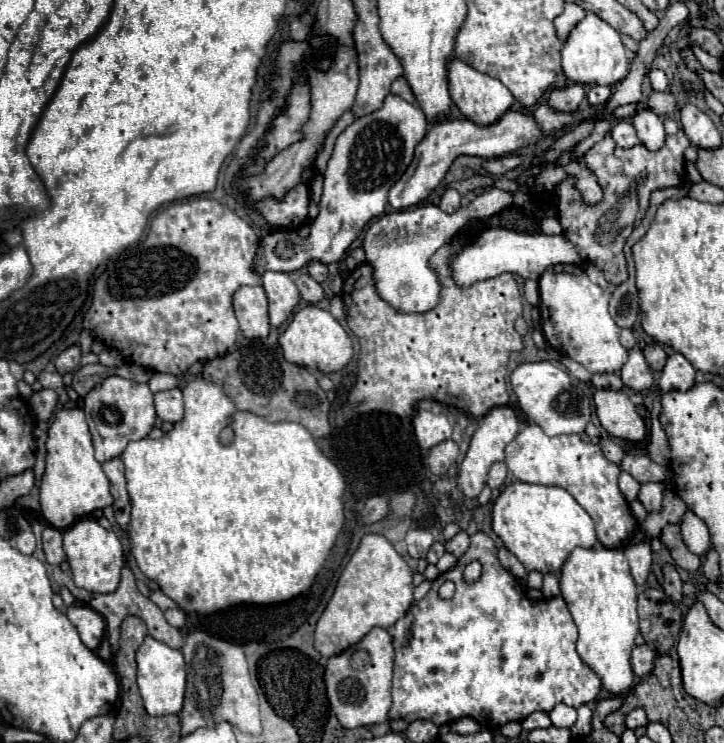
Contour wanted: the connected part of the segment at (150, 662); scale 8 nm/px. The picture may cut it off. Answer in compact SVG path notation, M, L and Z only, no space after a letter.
M147 636L137 650L137 684L145 704L145 710L151 716L165 716L165 714L179 714L183 708L183 694L185 694L185 660L181 650L167 646L165 642Z

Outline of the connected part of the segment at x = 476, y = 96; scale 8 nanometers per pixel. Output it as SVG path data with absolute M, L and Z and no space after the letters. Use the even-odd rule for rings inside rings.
M451 60L449 64L449 92L453 102L457 104L457 108L465 114L467 120L479 124L479 126L491 126L493 122L497 122L515 102L513 94L509 92L509 88L505 84L501 84L497 78L483 74L475 68L471 68L469 64L461 62L461 60Z

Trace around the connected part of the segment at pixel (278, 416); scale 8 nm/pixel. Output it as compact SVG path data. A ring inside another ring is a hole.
M251 340L247 346L231 350L225 358L207 362L203 366L203 378L217 382L217 386L233 398L237 410L253 412L269 422L299 422L313 434L315 440L331 432L327 418L329 400L317 384L317 378L303 366L287 362L279 346L269 346L263 340Z

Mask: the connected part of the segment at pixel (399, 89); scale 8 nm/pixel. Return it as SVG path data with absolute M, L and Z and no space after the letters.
M397 78L397 80L391 84L391 92L397 94L397 96L401 96L401 98L405 98L405 100L411 102L411 104L417 104L417 102L415 102L415 96L413 96L413 92L411 92L411 88L409 88L409 84L407 84L405 78Z

